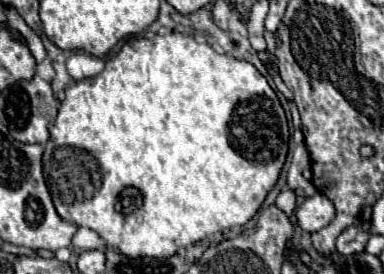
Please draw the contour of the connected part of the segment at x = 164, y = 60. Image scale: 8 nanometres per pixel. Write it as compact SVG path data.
M159 16L150 29L151 36L127 40L122 48L105 62L101 74L73 82L65 90L65 100L59 106L57 120L49 130L53 146L47 146L43 154L43 176L59 216L77 226L87 226L95 230L103 240L107 240L107 248L119 248L129 258L169 258L175 254L184 256L185 246L195 242L207 241L216 245L239 236L243 231L242 227L255 216L265 196L275 186L285 164L289 144L289 124L285 118L285 110L277 94L269 86L267 78L251 62L237 60L227 54L217 54L209 44L197 42L189 34L163 26L159 22Z

